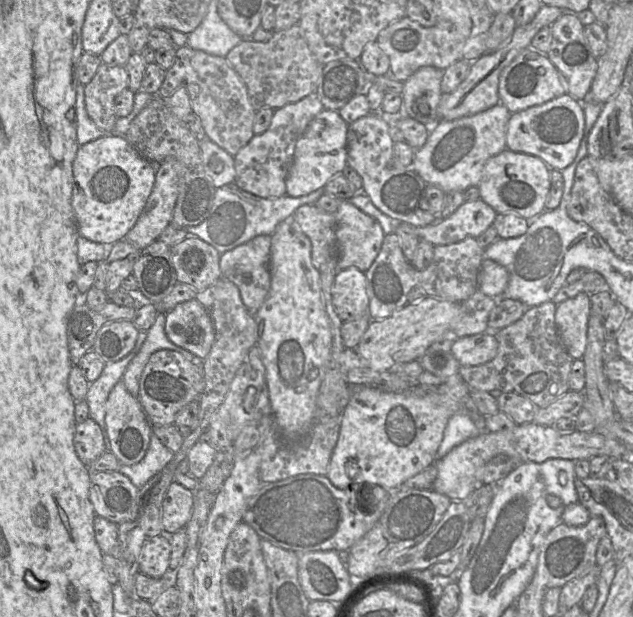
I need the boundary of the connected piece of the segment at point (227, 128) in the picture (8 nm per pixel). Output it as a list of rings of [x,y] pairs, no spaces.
[[[188,46],[177,47],[173,65],[166,70],[158,91],[168,98],[180,86],[187,89],[192,111],[199,117],[206,136],[233,157],[255,135],[255,109],[250,103],[246,85],[227,62],[226,57],[214,56]]]

